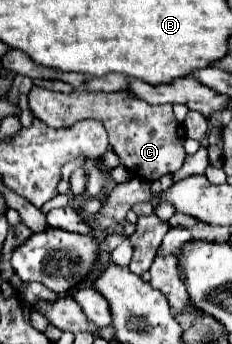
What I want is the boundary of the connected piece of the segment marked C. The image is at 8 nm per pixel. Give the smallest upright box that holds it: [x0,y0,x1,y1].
[29,87,185,181]

